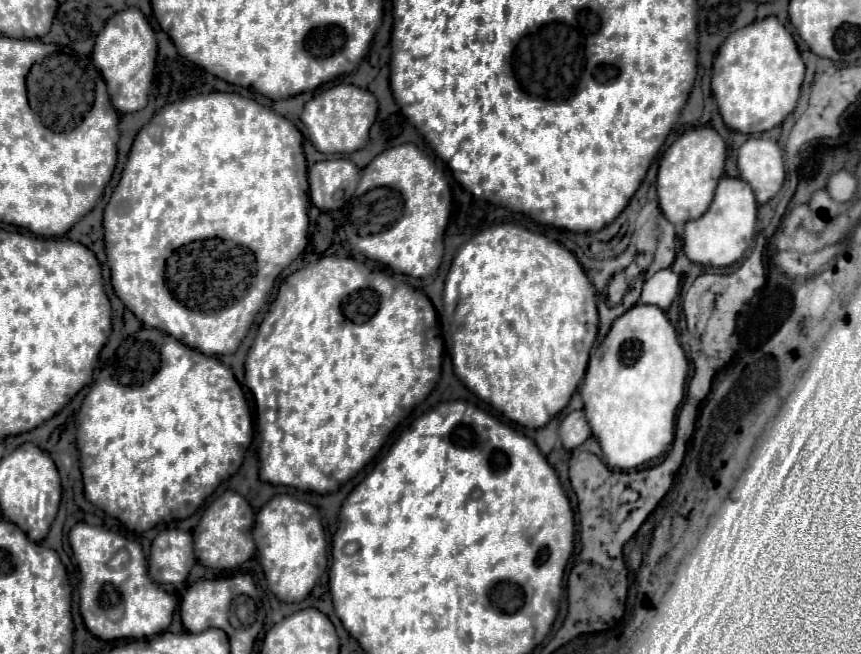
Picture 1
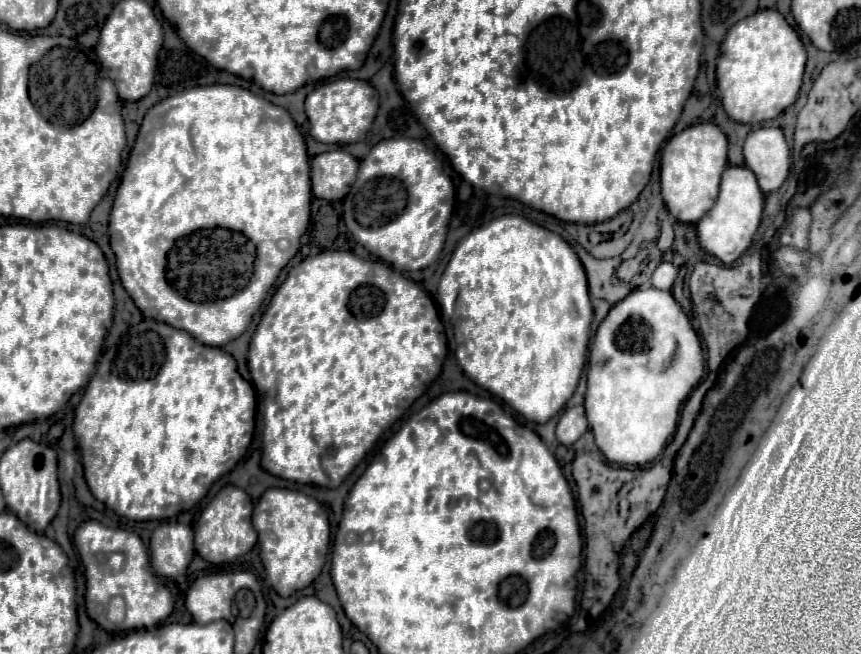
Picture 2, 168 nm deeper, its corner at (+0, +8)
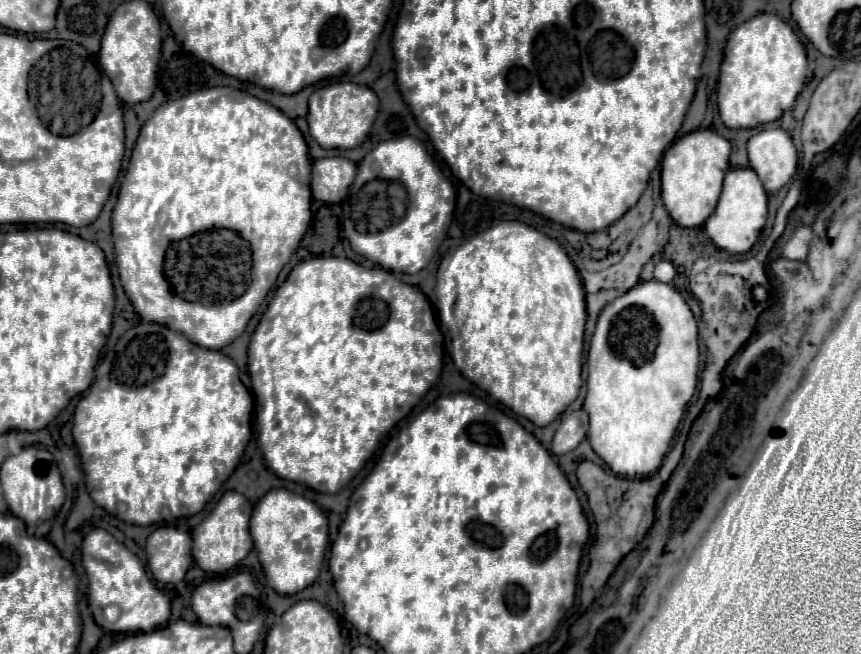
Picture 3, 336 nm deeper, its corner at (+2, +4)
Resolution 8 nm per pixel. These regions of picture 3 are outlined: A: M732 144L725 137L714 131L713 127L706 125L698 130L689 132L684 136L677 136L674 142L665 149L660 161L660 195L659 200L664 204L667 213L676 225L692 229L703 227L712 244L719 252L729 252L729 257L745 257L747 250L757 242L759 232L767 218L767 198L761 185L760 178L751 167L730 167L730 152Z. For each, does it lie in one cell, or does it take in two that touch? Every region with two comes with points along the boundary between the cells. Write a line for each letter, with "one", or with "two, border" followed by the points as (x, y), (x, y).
A: two, border (730, 167), (723, 176), (723, 183), (715, 208), (706, 218), (703, 226)

